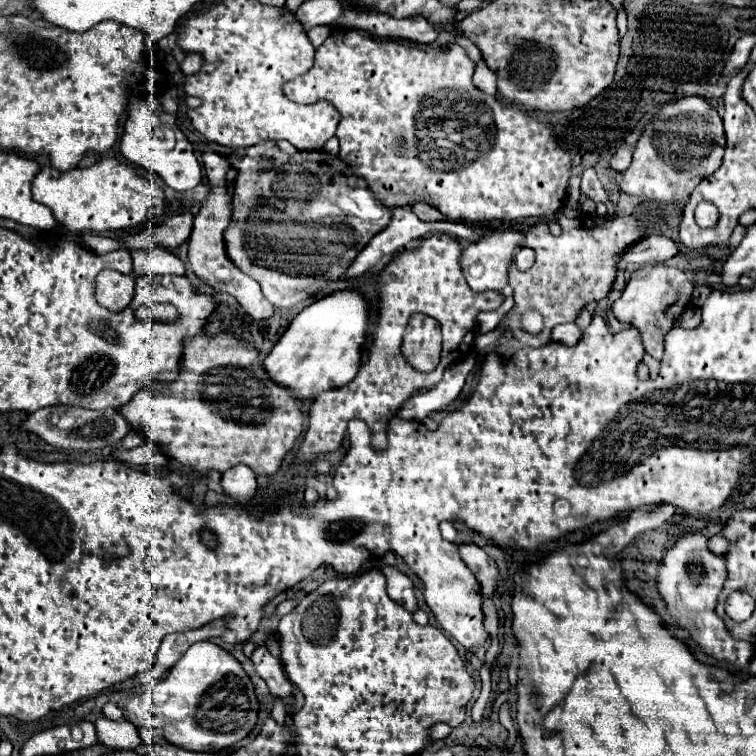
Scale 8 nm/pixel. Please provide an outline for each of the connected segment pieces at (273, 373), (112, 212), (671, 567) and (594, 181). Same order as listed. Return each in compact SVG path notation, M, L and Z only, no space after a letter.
M356 287L334 291L302 309L272 353L264 359L270 377L292 389L298 399L312 399L328 389L350 383L360 367L362 345L370 327L370 307L364 293Z
M102 157L86 169L76 167L64 173L52 167L42 167L32 183L32 197L34 201L50 207L56 221L72 233L132 229L148 221L150 209L154 209L154 217L160 217L166 211L164 191L114 157Z
M686 533L662 559L660 575L658 575L658 589L666 603L666 611L672 619L678 621L678 627L688 631L692 639L700 645L702 653L726 661L738 671L744 671L752 659L752 645L748 641L734 641L728 637L724 621L716 615L714 607L718 595L722 593L722 583L726 581L726 567L722 557L714 557L708 551L708 539L704 535Z
M586 169L582 173L582 185L580 185L580 191L582 191L582 197L588 197L592 201L600 201L600 193L606 193L594 173L594 169Z

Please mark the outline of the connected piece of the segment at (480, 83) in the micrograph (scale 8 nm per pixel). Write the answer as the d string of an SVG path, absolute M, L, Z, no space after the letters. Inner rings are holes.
M484 61L476 63L476 71L474 71L474 85L488 93L488 95L496 95L496 75L486 67Z

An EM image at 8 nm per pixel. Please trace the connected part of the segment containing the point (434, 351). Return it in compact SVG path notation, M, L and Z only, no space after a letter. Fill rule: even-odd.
M424 313L412 315L408 329L402 341L402 355L406 361L424 373L436 369L442 351L442 333L440 323L434 317L426 317Z

